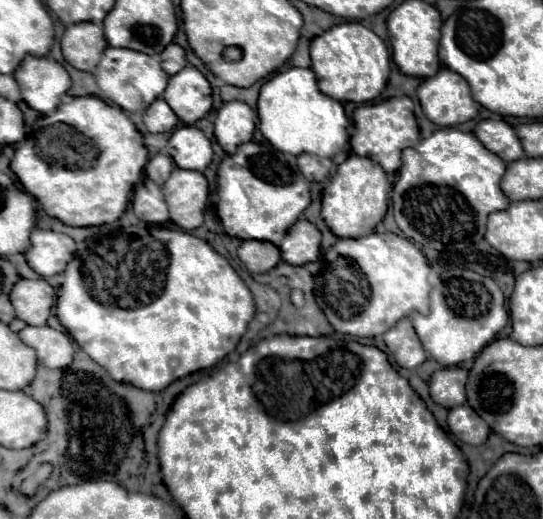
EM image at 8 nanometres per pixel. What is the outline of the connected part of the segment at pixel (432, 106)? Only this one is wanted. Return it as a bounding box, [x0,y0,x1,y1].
[418,67,480,127]

